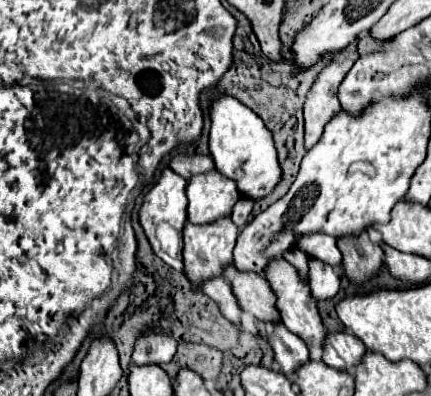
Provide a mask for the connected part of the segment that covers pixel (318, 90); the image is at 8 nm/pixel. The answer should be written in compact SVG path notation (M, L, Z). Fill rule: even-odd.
M355 41L353 45L347 45L341 53L337 53L327 67L321 69L313 87L307 93L307 101L305 101L305 149L307 151L321 141L325 125L341 109L337 101L337 87L357 59L357 53L353 53L353 49L355 49Z

